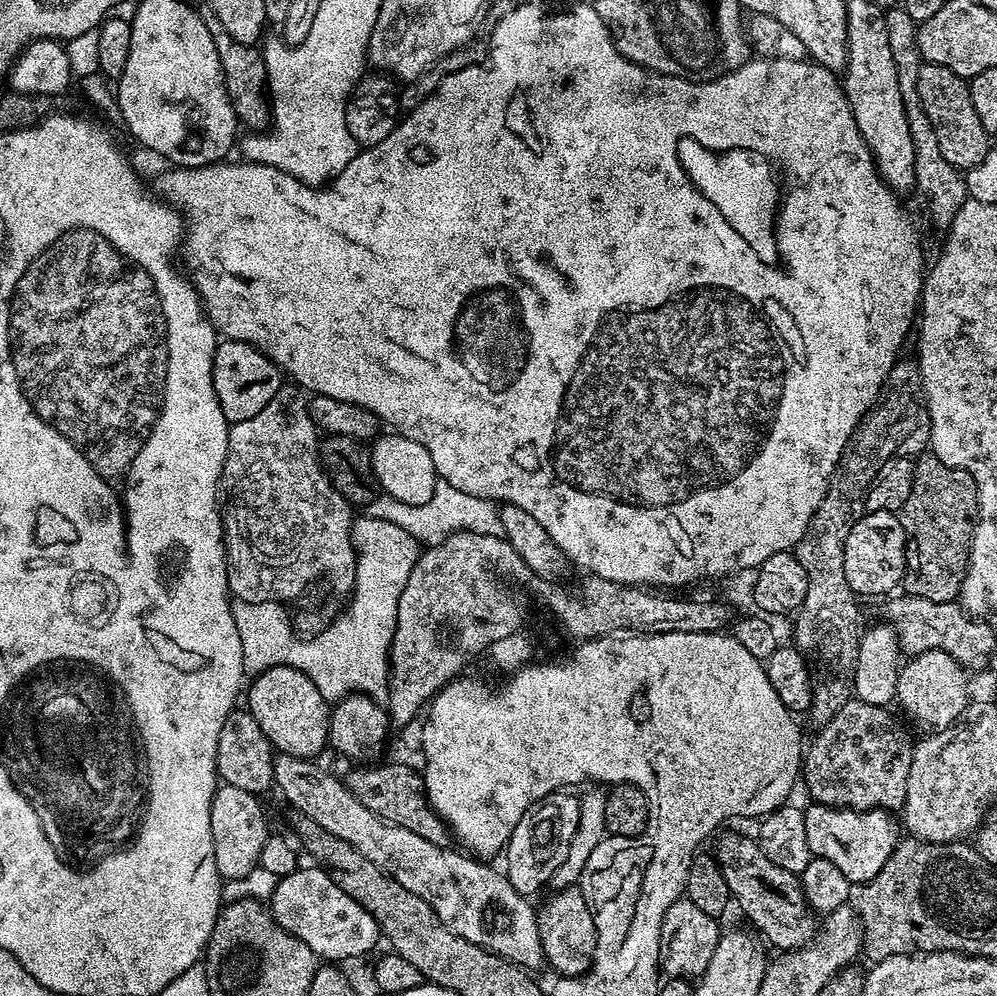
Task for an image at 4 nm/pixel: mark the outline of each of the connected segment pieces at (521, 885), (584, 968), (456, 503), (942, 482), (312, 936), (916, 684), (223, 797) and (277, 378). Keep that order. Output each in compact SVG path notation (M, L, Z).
M557 790L531 804L508 840L506 875L510 886L524 896L531 897L532 892L538 891L543 884L547 885L554 870L558 870L558 866L566 862L566 854L570 854L570 842L574 839L574 830L578 830L580 801L568 792L571 791Z
M578 886L562 888L551 894L553 896L544 905L539 905L536 918L547 967L560 972L556 974L564 978L583 976L592 966L598 939L592 911Z
M437 479L434 486L434 498L422 506L410 506L398 502L393 496L378 494L374 502L366 506L367 515L380 518L382 522L392 522L406 530L417 542L424 546L441 544L450 530L483 530L487 536L499 536L502 533L502 522L497 505L491 500L483 500L474 494L466 494L455 486L450 486L442 479Z
M924 454L915 461L914 486L910 498L898 515L904 527L904 579L902 588L907 595L926 598L930 602L953 603L959 597L960 587L966 578L968 559L972 549L972 531L976 525L976 510L980 503L976 497L976 483L965 468L946 466L937 456Z
M319 866L297 867L290 874L279 877L270 901L270 911L278 926L294 938L306 942L310 950L324 962L344 962L364 956L376 943L381 943L378 922L365 908L358 906L346 890L342 890Z
M926 651L911 657L900 669L896 683L897 703L918 721L935 731L947 731L950 724L965 713L968 700L967 671L944 651Z
M221 783L212 795L210 806L210 834L214 838L214 862L218 866L218 874L224 880L242 878L242 874L250 874L250 870L260 863L262 846L270 835L268 820L264 817L264 808L259 804L257 793L238 790L238 786Z
M227 338L221 339L214 350L214 366L212 367L214 394L218 394L218 402L222 406L222 414L228 419L229 425L246 422L246 418L254 418L274 394L282 386L280 367L266 358L254 346L246 342L238 342Z

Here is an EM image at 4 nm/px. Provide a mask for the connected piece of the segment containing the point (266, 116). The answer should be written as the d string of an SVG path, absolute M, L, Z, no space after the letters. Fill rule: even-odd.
M204 6L199 9L202 22L206 22L206 30L210 30L210 38L214 38L214 50L218 50L218 58L222 62L224 71L224 85L228 91L228 98L232 102L232 109L237 121L244 124L248 130L260 130L271 125L272 113L270 111L270 100L266 95L268 87L268 71L264 65L264 58L259 47L242 42L234 42L222 22L213 14L211 8Z

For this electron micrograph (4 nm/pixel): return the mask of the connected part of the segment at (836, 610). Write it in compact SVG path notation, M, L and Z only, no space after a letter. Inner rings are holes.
M897 359L879 396L873 399L868 413L857 423L848 443L843 445L840 460L828 477L826 494L814 510L806 534L802 534L794 549L798 562L802 562L802 570L806 570L808 583L806 598L794 613L794 644L818 677L812 686L810 709L810 716L816 719L817 725L834 718L834 714L838 714L838 710L854 696L854 670L862 635L861 601L856 592L850 590L850 582L846 582L846 538L850 538L854 522L858 522L866 511L864 500L868 487L881 466L897 458L919 457L930 444L930 414L924 403L920 366L904 359Z

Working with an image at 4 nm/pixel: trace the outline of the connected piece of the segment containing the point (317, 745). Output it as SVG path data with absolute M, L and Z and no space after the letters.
M274 666L265 672L255 673L252 685L246 688L247 711L262 726L262 734L272 743L277 753L297 756L303 760L316 758L328 744L328 718L330 704L318 694L318 686L290 666Z

